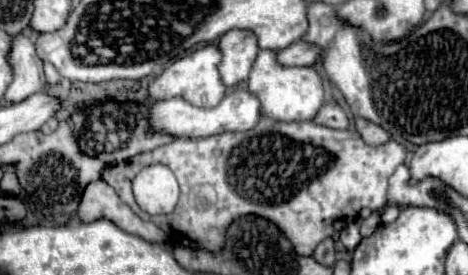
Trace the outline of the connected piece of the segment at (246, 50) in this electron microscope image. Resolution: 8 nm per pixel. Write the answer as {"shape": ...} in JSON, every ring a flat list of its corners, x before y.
{"shape":[[228,31,228,35,220,37,218,49,222,53,218,71,224,87,234,87,246,81,260,51,256,37,250,31]]}

